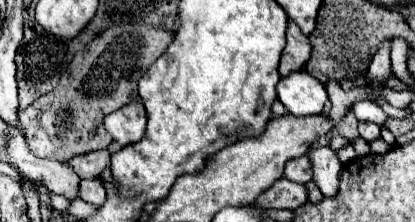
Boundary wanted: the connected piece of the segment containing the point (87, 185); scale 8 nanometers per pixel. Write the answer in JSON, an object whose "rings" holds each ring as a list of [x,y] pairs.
{"rings":[[[92,178],[92,180],[80,180],[78,196],[80,196],[84,202],[90,202],[90,204],[100,206],[100,204],[102,204],[102,200],[106,198],[106,190],[104,190],[102,180],[100,180],[100,178]]]}

